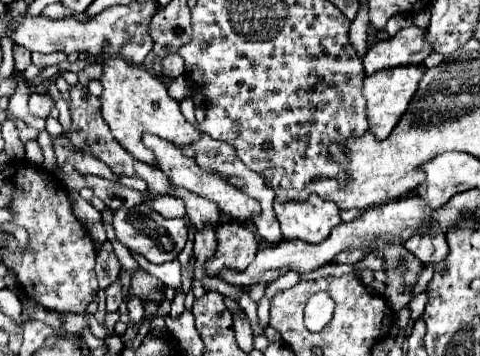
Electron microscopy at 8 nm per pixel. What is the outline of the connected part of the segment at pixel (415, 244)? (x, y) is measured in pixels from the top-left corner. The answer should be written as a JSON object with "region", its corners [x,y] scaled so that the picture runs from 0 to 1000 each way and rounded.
{"region":[[[900,638],[892,654],[867,654],[842,683],[842,694],[863,711],[883,744],[908,744],[933,722],[929,660],[913,638]]]}

